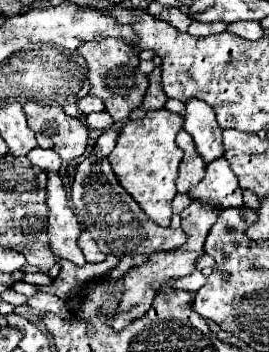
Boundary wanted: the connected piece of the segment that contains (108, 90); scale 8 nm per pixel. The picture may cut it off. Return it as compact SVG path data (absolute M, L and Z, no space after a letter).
M105 38L103 42L85 42L83 46L79 46L77 50L89 64L89 84L91 84L91 92L93 96L101 98L107 106L107 112L119 122L125 120L129 116L131 110L135 110L147 92L147 76L139 70L139 56L133 50L133 46L127 42L119 42L119 40L111 40Z

